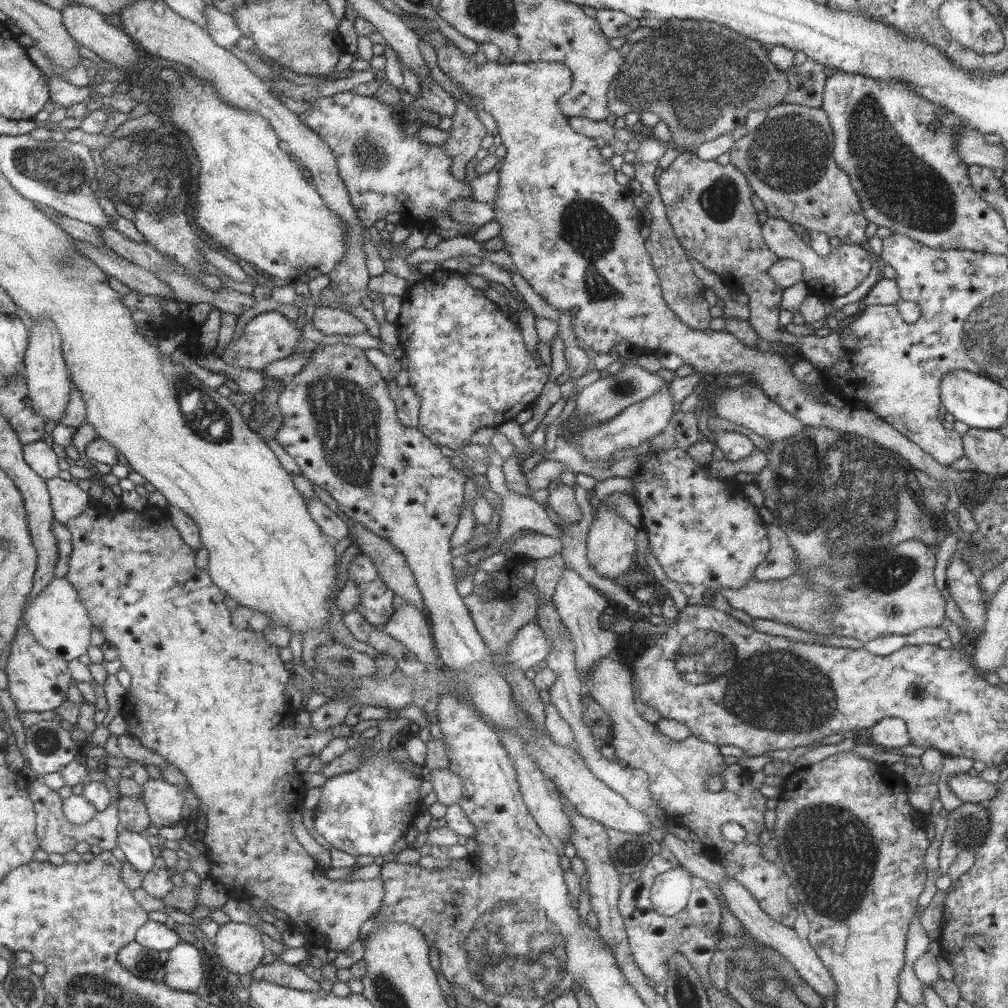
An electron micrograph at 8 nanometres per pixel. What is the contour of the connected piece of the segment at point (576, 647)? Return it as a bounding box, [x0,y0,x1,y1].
[550,565,617,678]

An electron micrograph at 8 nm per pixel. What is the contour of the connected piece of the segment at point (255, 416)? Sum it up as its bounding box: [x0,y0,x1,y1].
[248,377,286,442]

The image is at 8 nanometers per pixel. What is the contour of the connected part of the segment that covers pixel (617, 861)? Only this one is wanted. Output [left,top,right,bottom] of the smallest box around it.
[604,828,656,875]

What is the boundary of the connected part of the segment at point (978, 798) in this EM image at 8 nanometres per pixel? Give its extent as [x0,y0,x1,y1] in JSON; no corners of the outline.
[944,773,996,806]

